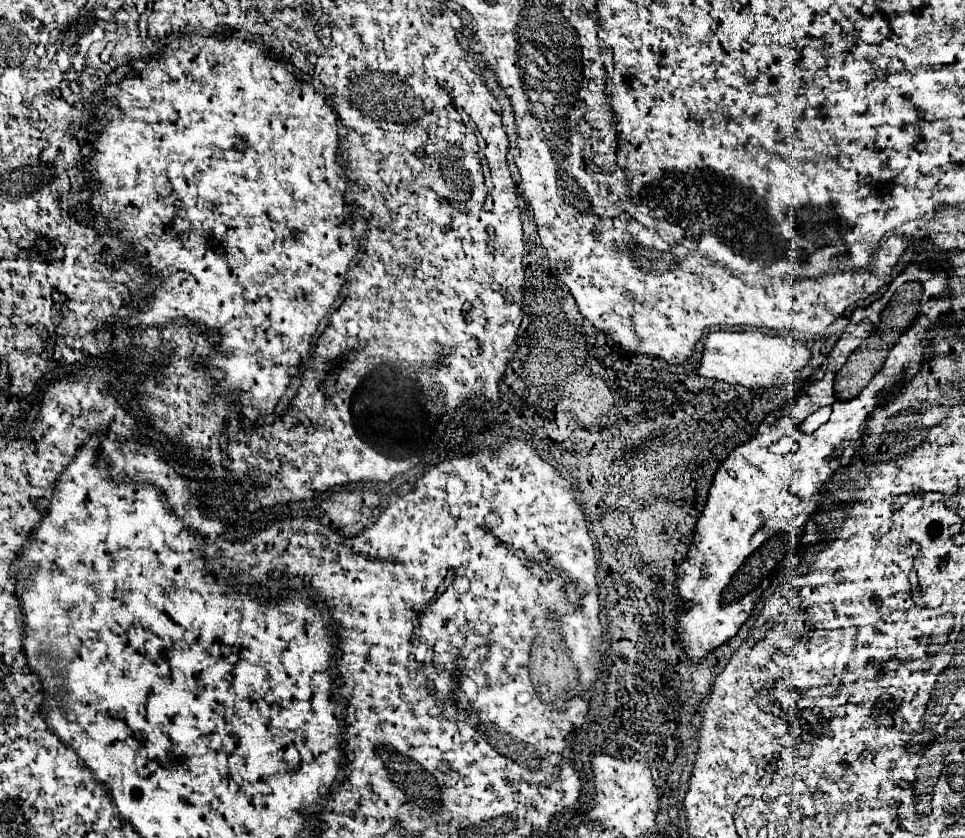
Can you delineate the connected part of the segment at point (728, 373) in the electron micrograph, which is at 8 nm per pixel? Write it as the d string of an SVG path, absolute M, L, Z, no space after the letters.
M715 331L707 335L695 373L743 387L771 387L795 381L809 357L809 349L793 337L771 337L761 331Z

